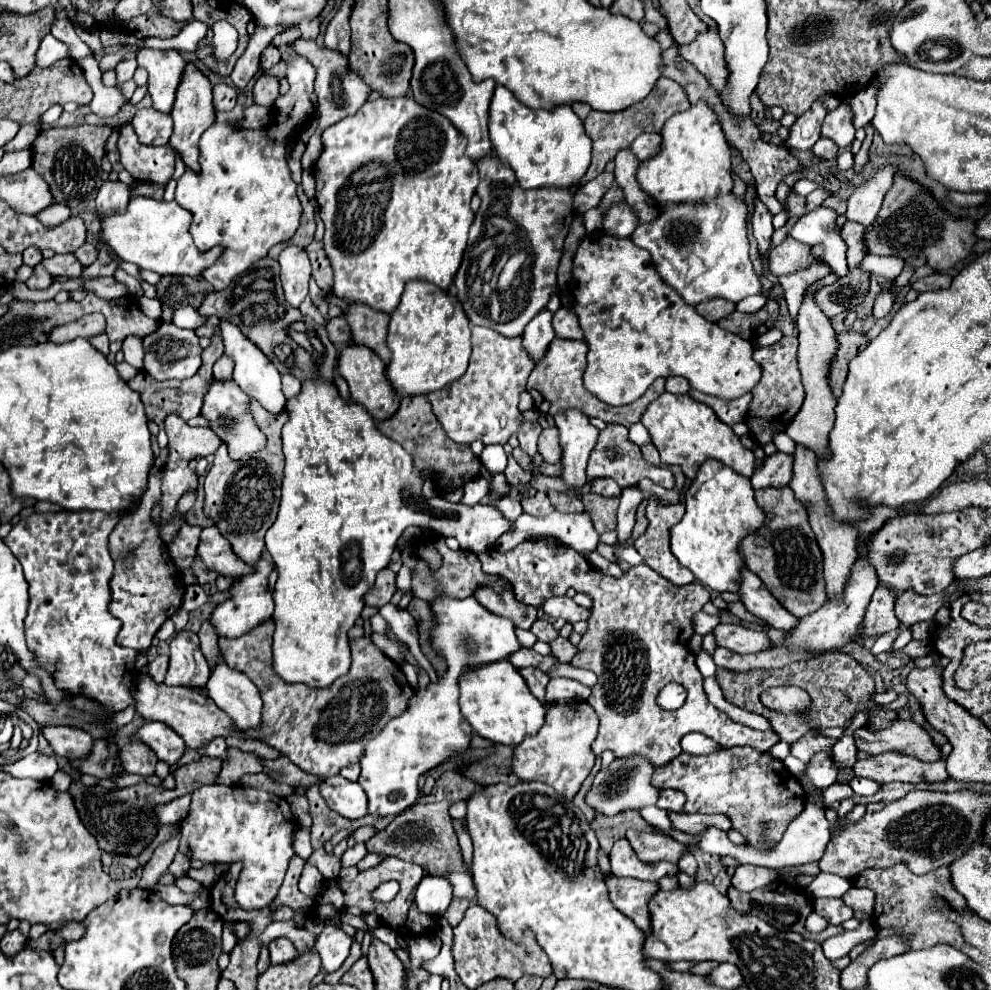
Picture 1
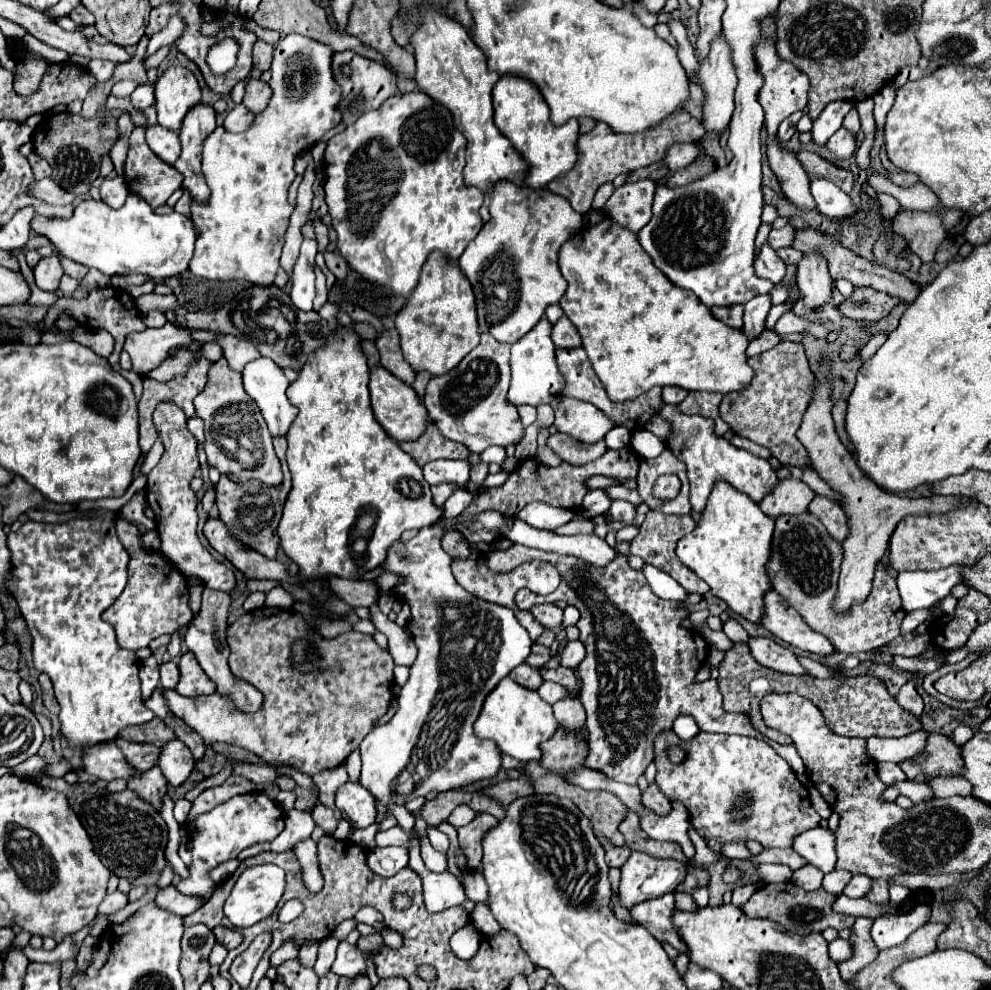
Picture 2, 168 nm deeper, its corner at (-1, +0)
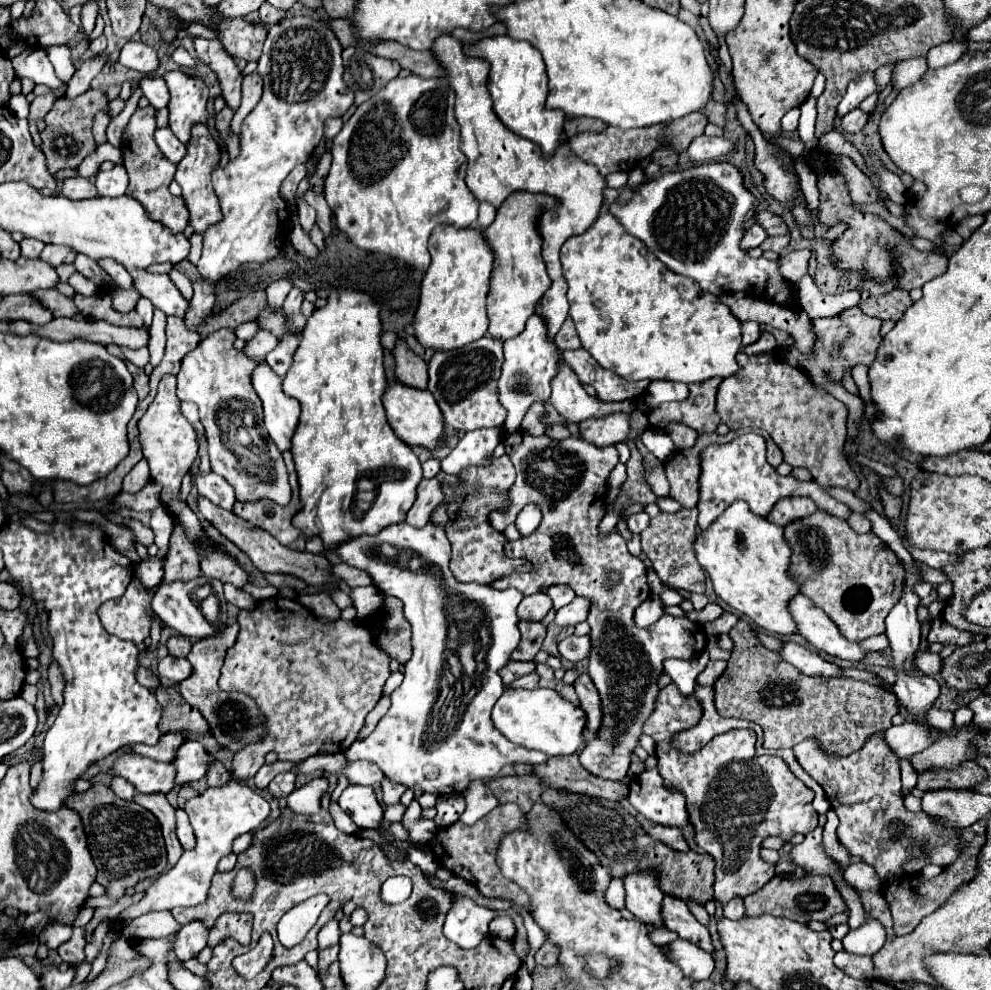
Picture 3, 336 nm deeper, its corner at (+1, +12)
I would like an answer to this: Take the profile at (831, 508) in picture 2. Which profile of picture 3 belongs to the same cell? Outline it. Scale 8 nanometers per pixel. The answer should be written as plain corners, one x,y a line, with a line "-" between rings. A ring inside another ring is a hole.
852,512
848,524
850,524
856,532
860,532
860,534
868,534
868,532
872,532
872,524
870,524
870,520
868,520
866,516
862,516
862,514

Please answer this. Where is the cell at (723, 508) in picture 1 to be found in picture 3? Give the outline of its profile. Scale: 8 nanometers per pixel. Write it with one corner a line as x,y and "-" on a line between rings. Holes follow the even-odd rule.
734,502
732,506
726,508
726,512
708,528
704,530
696,542
694,542
694,550
696,550
696,558
700,562
700,566
710,572
712,584
714,584
714,592
734,610
738,610
740,614
746,614
754,624
758,624
760,628
764,628
766,632
772,634
780,634
780,636
788,636
788,634
796,634
798,626
794,622
794,618
788,612
788,602
800,594
800,586
798,582
788,574
790,568
790,556
792,550
784,538
784,530
778,528
776,524
770,524
770,520
762,520
762,516
754,516
748,508
746,502

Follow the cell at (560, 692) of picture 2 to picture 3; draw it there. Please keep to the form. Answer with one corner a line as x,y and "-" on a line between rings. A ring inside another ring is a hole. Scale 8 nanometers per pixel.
532,672
532,674
528,674
528,676
522,676
522,678
518,678
518,680
514,680
512,684
508,684
506,688
526,688
526,690
532,690
532,688
536,688
538,686
538,674
536,672

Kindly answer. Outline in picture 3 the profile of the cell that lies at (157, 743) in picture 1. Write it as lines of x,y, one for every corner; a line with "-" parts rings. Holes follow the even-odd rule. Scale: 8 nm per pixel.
196,740
184,742
174,760
174,766
178,768
176,784
184,786
188,782
196,782
196,780
204,778
208,774
212,760
214,758
208,754
208,750
200,742
196,742

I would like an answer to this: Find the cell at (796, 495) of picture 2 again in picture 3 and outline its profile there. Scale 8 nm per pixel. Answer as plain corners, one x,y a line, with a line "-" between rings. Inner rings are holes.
790,498
790,500
780,500
776,508
772,508
768,520
776,526
788,526
794,520
802,520
806,516
812,516
818,508
812,504
812,500
806,498

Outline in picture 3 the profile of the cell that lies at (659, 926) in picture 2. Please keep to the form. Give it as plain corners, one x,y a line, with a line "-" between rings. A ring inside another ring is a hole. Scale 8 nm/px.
666,896
662,912
664,912
664,924
668,926
668,930
676,932
680,938
686,938
692,944
696,944
696,946
704,948
706,952
714,954
714,946
712,946
708,928
702,926
694,918
690,908
682,900
674,900
674,896

